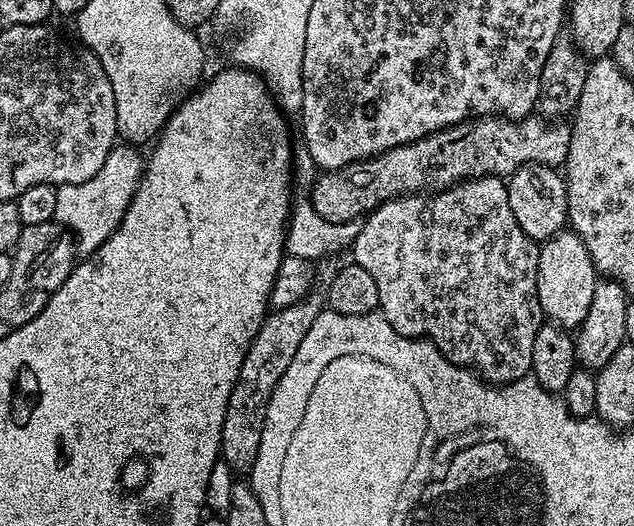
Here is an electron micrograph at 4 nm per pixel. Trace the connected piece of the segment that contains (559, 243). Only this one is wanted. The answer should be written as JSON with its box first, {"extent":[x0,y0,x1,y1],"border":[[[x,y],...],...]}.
{"extent":[538,230,598,330],"border":[[[565,230],[539,245],[538,254],[538,302],[542,306],[545,317],[551,323],[559,324],[569,330],[579,329],[580,323],[586,318],[590,310],[590,302],[594,299],[594,286],[598,279],[598,273],[582,238],[578,238],[575,232]]]}

